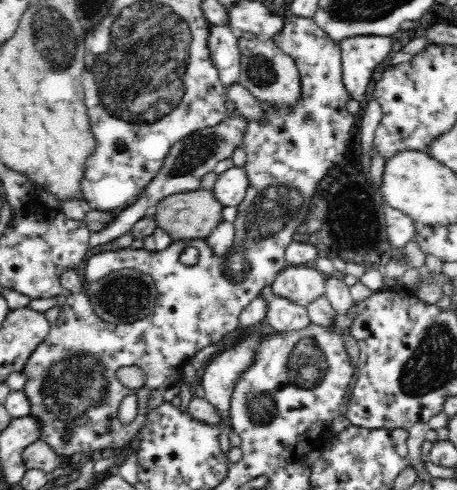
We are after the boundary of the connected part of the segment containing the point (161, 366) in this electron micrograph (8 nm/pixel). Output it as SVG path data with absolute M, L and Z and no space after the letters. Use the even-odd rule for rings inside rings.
M284 16L282 29L271 39L282 52L296 62L300 74L300 95L296 97L294 105L258 100L264 115L257 119L246 120L241 147L246 152L245 170L249 184L243 203L237 206L235 243L231 253L224 257L218 256L204 240L194 239L174 240L167 249L156 253L126 248L93 255L82 275L84 289L67 296L56 323L51 325L49 335L24 363L21 372L27 379L23 390L30 403L29 414L40 421L40 440L47 443L57 456L65 458L74 453L104 455L108 452L117 452L126 443L131 443L135 439L137 431L147 421L150 391L177 384L178 377L182 375L183 367L190 358L201 349L216 344L227 334L237 330L238 317L242 310L252 300L258 298L259 291L270 286L278 273L288 266L285 258L286 249L292 244L292 236L300 233L302 223L310 220L308 219L310 206L314 201L318 184L332 168L348 161L345 155L348 143L353 137L350 130L357 128L359 121L346 109L350 96L342 84L340 44L329 37L313 18L298 16ZM187 246L199 250L199 260L193 266L184 265L179 260L179 255ZM124 269L150 275L157 288L157 298L154 311L149 316L133 324L115 326L94 313L87 289L90 283L96 283L102 277ZM130 365L137 365L144 371L145 383L138 389L129 389L116 378L120 367ZM132 394L138 395L140 409L138 415L126 425L118 419L118 406L124 397Z

